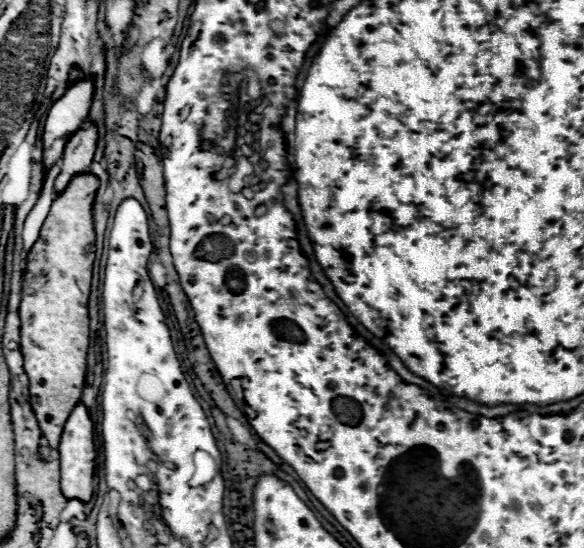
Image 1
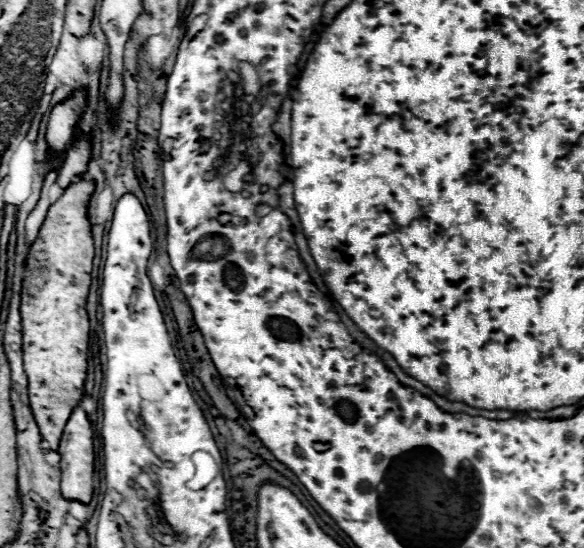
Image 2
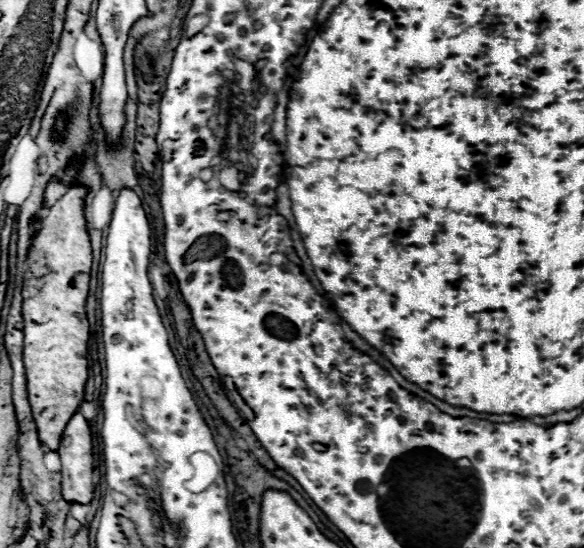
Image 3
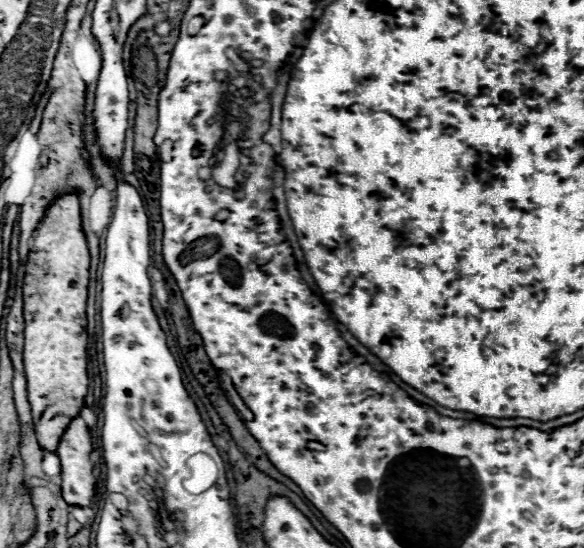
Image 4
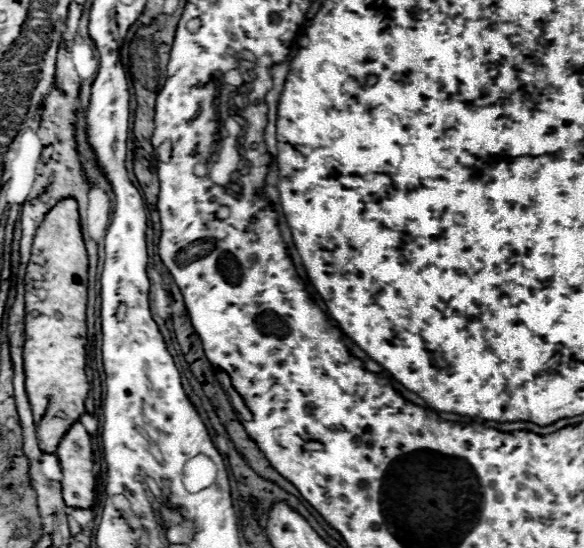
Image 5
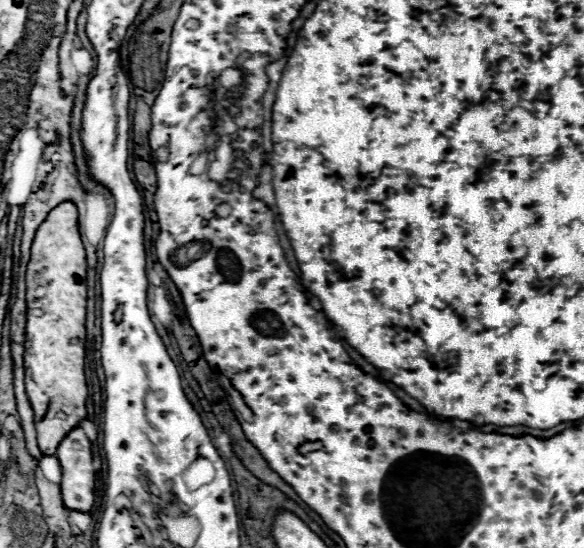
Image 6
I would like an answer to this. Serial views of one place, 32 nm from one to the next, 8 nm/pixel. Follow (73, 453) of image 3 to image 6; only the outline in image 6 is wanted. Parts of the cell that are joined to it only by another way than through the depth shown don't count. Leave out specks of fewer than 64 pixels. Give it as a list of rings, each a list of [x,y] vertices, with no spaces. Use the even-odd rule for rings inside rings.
[[[80,426],[60,442],[56,458],[62,466],[60,492],[66,508],[90,512],[94,506],[94,466],[90,440]]]

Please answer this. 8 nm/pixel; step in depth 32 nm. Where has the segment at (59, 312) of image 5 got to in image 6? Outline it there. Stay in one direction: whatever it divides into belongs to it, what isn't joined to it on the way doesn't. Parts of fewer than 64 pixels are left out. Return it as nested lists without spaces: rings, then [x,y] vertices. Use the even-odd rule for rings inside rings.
[[[72,202],[54,208],[40,224],[26,270],[26,392],[34,410],[40,452],[54,456],[58,444],[86,416],[86,254]]]

